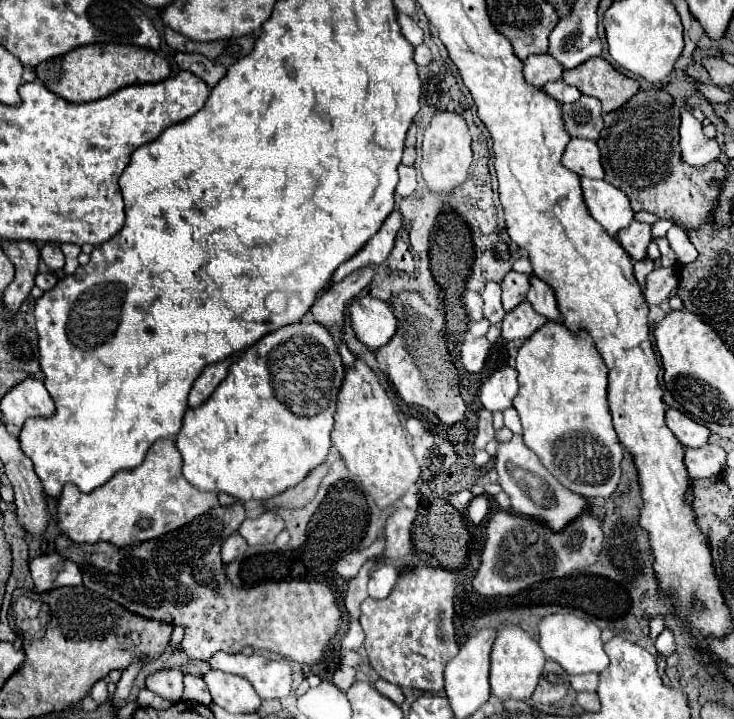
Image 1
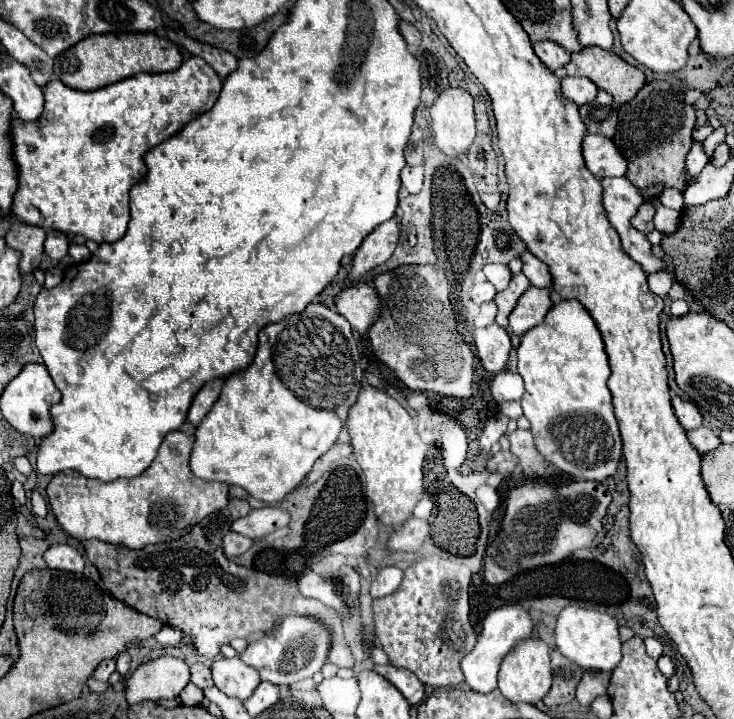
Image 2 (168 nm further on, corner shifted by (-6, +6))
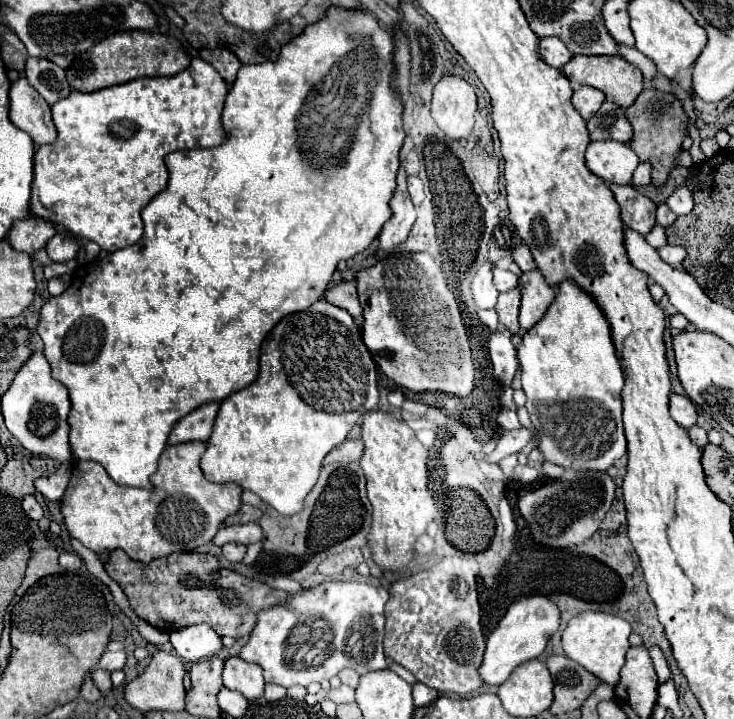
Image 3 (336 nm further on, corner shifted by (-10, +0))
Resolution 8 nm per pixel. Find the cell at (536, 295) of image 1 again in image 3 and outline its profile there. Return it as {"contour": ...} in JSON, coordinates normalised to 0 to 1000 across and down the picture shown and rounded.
{"contour":[[[711,339],[700,348],[700,364],[708,370],[711,378],[719,378],[719,376],[730,373],[730,364],[728,364],[728,359],[722,353],[722,345],[717,339]]]}

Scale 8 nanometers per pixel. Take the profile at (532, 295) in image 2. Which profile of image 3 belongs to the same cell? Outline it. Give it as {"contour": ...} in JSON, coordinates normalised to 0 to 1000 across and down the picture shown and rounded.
{"contour":[[[736,376],[711,378],[708,395],[711,406],[711,426],[708,426],[708,453],[714,459],[722,459],[747,431],[747,426],[755,417],[755,401],[744,395]]]}

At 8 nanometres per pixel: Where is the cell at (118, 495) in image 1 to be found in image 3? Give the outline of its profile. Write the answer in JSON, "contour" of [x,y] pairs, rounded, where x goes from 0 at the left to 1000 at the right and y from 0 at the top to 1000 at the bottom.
{"contour":[[[281,615],[226,620],[215,654],[204,665],[207,682],[161,676],[139,645],[104,643],[84,690],[90,737],[131,771],[163,762],[188,782],[204,782],[234,768],[262,768],[289,754],[305,723],[327,709],[330,679],[319,670],[294,673],[281,668],[272,654],[278,626]]]}

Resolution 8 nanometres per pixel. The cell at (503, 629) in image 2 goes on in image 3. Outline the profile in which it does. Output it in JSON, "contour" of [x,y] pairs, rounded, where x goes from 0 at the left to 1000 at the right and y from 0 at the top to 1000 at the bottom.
{"contour":[[[717,829],[698,837],[687,860],[678,865],[676,876],[665,885],[659,921],[654,926],[654,940],[659,943],[659,949],[668,954],[687,951],[700,929],[706,929],[719,918],[733,915],[741,907],[749,885],[760,876],[760,871],[763,871],[763,848],[760,843],[755,843],[755,837],[749,837],[749,832]]]}

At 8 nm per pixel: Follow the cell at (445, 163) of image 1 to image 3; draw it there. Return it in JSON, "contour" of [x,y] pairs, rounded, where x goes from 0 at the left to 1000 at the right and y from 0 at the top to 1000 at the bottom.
{"contour":[[[605,106],[589,131],[589,164],[613,192],[632,192],[643,184],[649,128],[627,106]]]}

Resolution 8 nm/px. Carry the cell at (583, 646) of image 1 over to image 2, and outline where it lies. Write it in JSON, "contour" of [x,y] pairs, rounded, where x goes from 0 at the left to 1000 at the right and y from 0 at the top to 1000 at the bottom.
{"contour":[[[772,843],[757,862],[757,901],[796,932],[837,932],[847,915],[842,868],[837,860],[804,846]]]}

